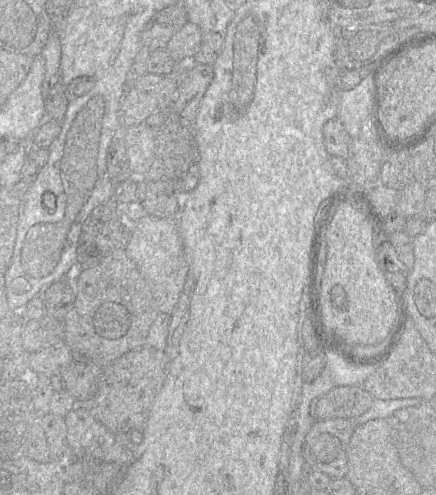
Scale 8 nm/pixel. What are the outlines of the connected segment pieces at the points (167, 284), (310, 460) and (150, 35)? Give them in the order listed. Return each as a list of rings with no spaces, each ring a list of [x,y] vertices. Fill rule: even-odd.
[[[146,215],[133,222],[131,239],[124,251],[148,283],[159,311],[171,316],[188,273],[188,263],[176,221]]]
[[[353,419],[315,420],[303,446],[307,467],[332,479],[346,477],[348,447],[357,426]]]
[[[175,4],[156,12],[140,35],[141,45],[150,51],[165,49],[171,37],[188,22],[181,4]]]

